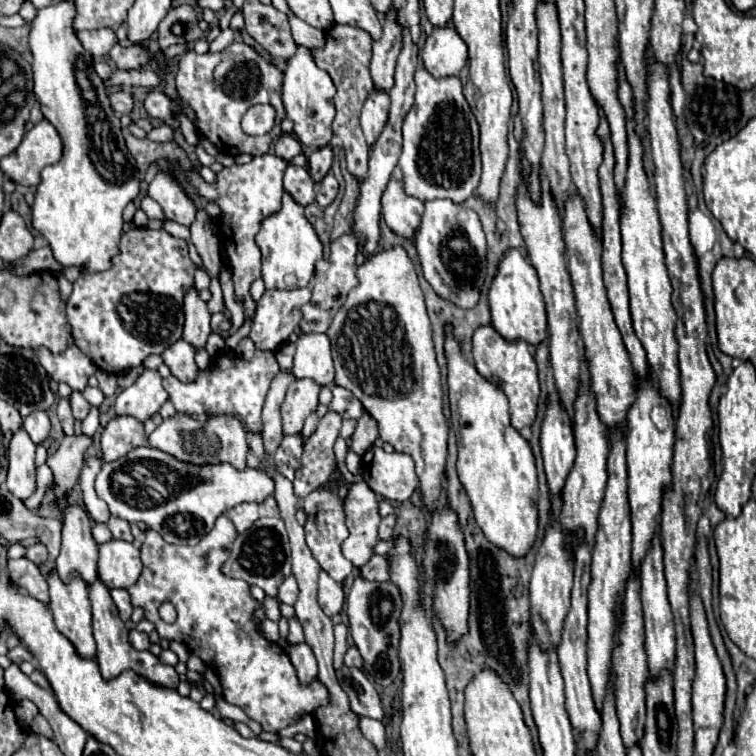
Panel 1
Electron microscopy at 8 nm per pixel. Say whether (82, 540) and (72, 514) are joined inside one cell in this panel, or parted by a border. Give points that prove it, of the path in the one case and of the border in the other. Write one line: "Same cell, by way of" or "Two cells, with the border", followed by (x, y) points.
Same cell, by way of (81, 540)

